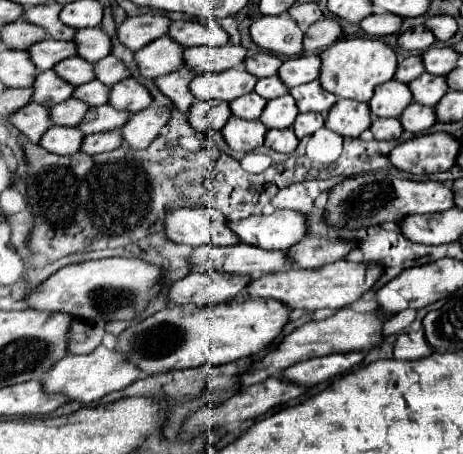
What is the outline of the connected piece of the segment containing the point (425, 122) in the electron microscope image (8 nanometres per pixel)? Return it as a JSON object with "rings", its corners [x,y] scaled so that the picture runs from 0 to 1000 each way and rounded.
{"rings":[[[888,229],[879,233],[879,242],[870,242],[870,251],[862,256],[862,269],[870,278],[870,286],[905,295],[922,282],[931,282],[944,264],[940,264],[940,247],[931,233],[909,233],[909,229]]]}

